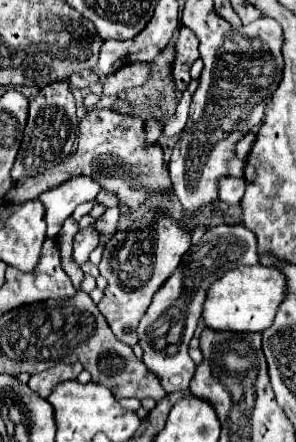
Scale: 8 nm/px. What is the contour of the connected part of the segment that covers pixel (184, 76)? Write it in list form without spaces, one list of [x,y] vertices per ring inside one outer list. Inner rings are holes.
[[[181,28],[179,32],[179,40],[177,40],[177,58],[175,58],[175,66],[173,66],[173,76],[177,82],[179,90],[187,90],[191,78],[189,78],[189,68],[191,64],[199,58],[199,40],[197,36],[189,30],[189,28]]]

